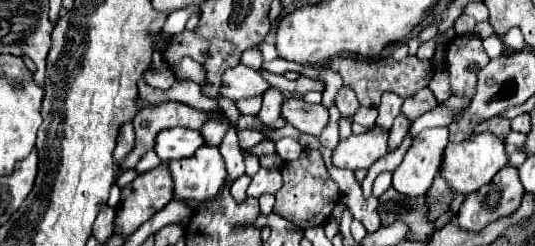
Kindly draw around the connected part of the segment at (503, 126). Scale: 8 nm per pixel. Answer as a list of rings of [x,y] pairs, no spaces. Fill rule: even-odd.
[[[493,116],[491,120],[485,120],[485,122],[477,124],[473,132],[475,132],[475,134],[481,134],[481,132],[485,132],[485,130],[497,134],[499,138],[505,138],[505,136],[511,132],[511,128],[509,128],[509,120],[499,118],[499,116]]]

